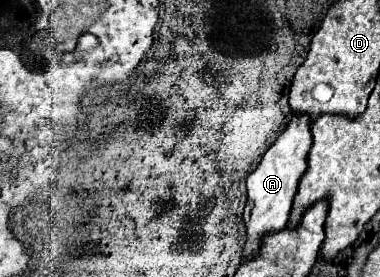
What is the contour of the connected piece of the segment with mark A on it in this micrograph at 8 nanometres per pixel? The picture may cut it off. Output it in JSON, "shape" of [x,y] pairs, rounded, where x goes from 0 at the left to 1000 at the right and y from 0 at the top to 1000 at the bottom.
{"shape":[[[776,408],[761,437],[755,466],[734,487],[734,502],[703,538],[676,610],[650,639],[650,747],[639,769],[639,798],[650,819],[650,877],[639,921],[666,921],[676,892],[687,892],[687,856],[718,834],[750,827],[771,740],[771,711],[787,668],[792,632],[808,610],[808,552],[824,523],[813,415]]]}

